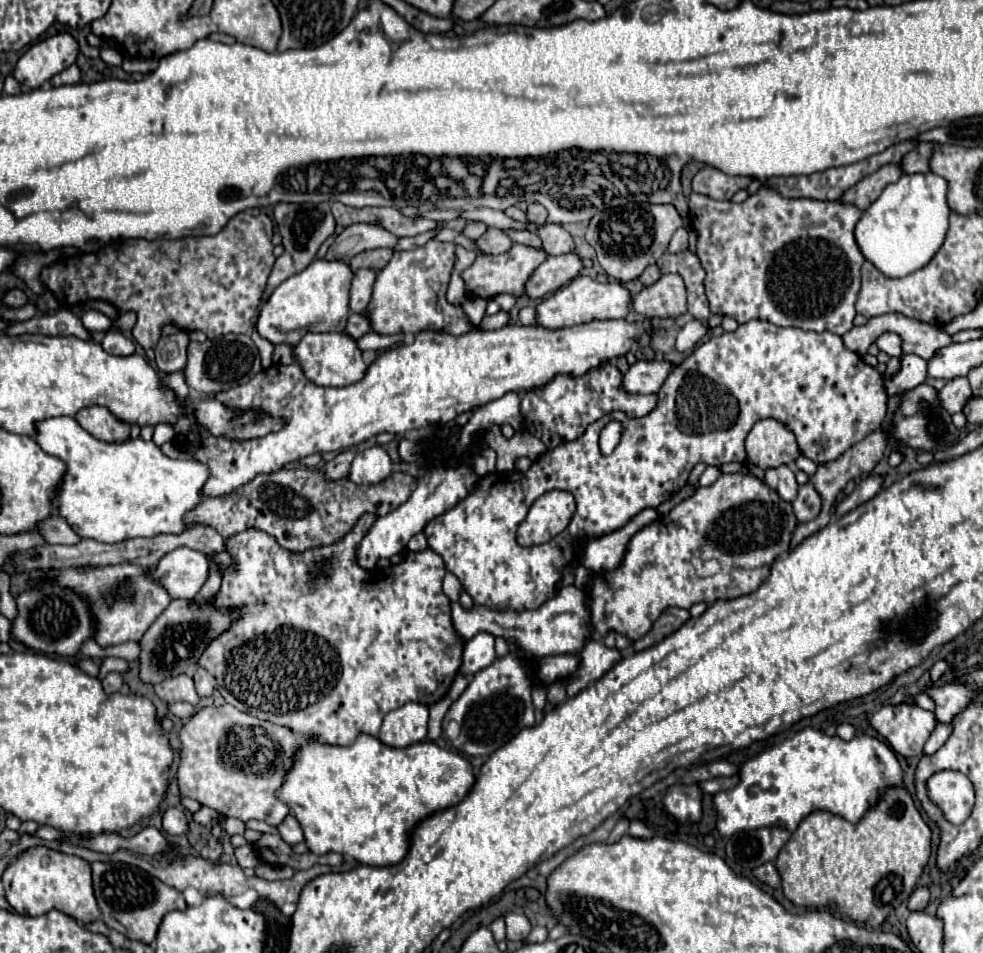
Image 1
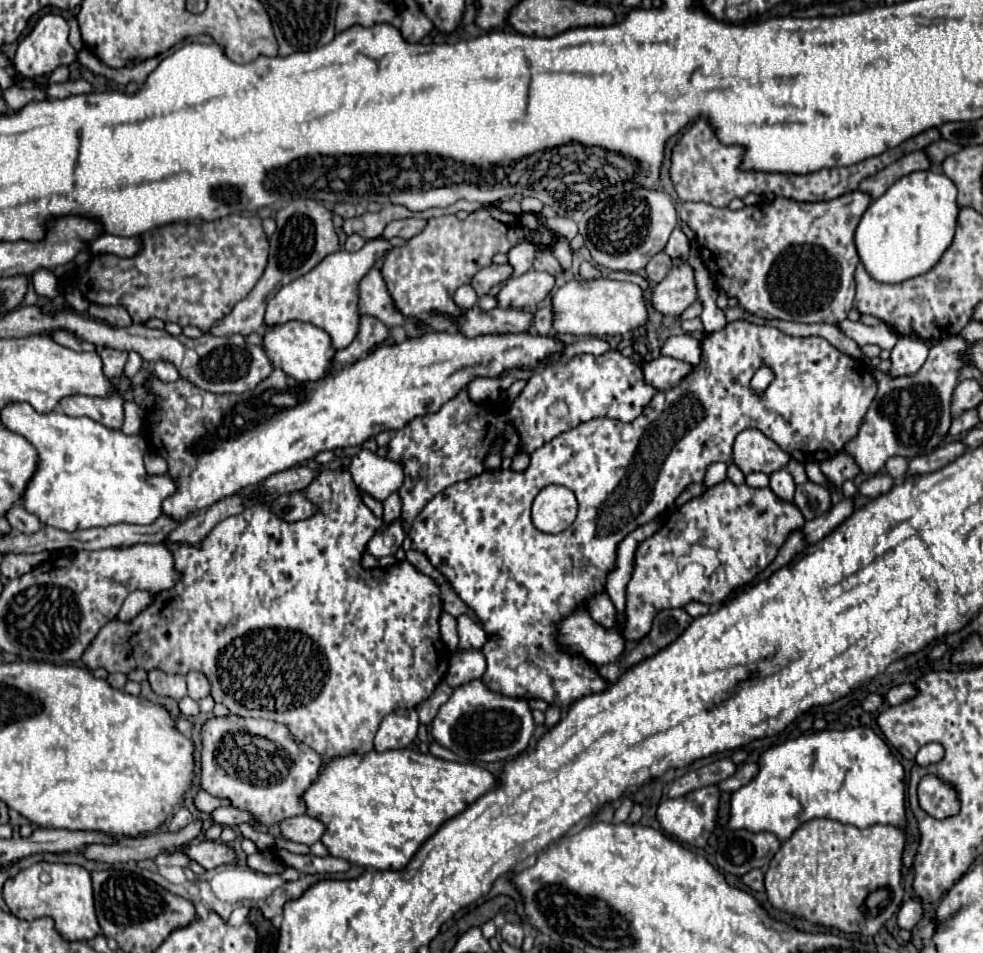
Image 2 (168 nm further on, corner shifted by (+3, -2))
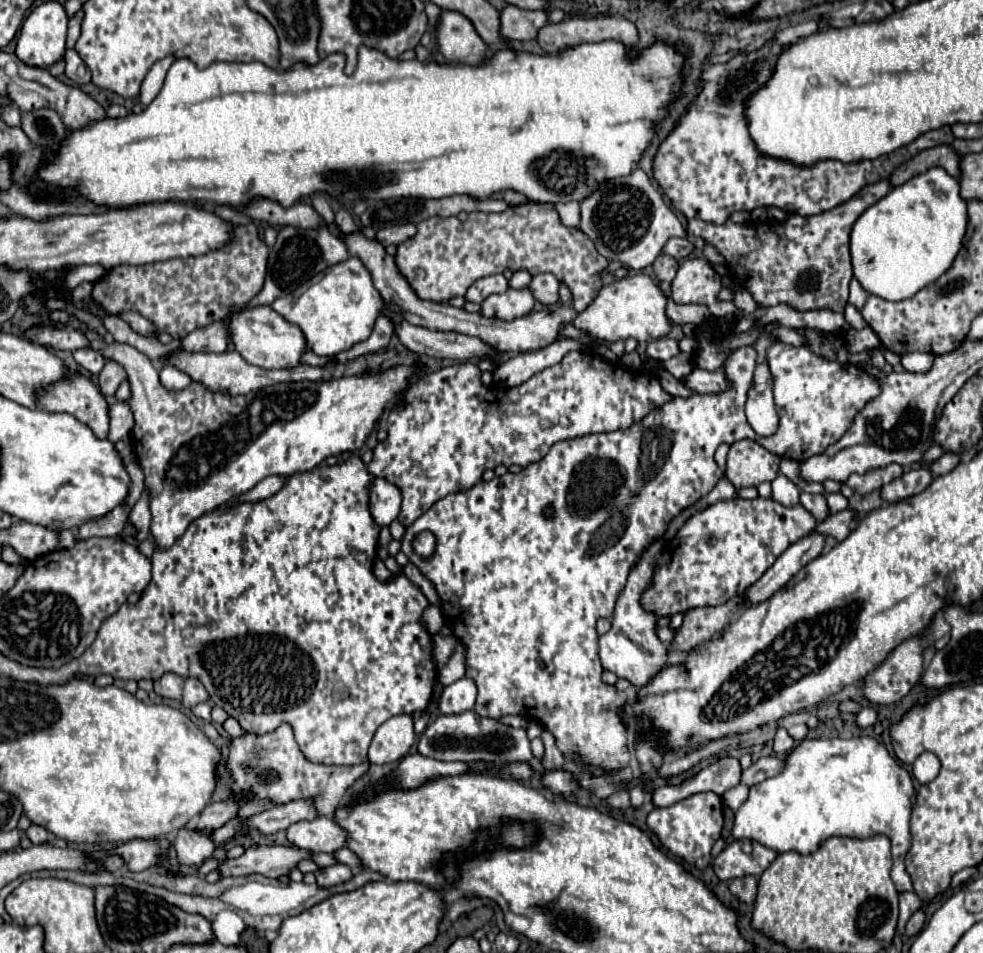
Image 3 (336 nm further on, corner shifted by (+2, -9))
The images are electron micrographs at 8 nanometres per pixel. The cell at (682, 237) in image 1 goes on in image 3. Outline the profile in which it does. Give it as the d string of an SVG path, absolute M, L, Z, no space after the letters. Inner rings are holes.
M673 237L673 239L669 239L669 241L665 243L665 247L663 247L663 253L675 257L677 261L687 259L693 251L695 251L695 245L693 245L689 239L685 239L685 237Z

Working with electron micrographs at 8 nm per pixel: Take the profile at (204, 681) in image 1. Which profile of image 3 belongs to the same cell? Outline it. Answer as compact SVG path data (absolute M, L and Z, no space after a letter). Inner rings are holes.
M195 677L185 679L183 705L185 705L187 709L191 709L191 707L195 707L195 705L199 705L199 703L205 703L205 701L209 701L209 695L207 695L205 687L199 683L199 679L195 679Z

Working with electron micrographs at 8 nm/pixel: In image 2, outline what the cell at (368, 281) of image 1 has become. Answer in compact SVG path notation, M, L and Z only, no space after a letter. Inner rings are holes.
M372 268L360 282L360 314L370 314L382 320L388 328L404 328L410 338L424 334L428 328L418 320L396 310L394 300L382 280L378 268Z

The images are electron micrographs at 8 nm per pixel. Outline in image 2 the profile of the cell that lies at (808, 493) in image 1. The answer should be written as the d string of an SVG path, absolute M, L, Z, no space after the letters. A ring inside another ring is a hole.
M806 482L796 486L794 504L800 508L806 520L812 520L814 516L822 516L822 512L828 512L832 508L832 498L824 486Z

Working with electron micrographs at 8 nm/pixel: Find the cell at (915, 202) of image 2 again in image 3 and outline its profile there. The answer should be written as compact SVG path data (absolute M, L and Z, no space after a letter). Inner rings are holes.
M933 167L893 187L857 219L851 231L853 275L869 293L887 301L903 301L951 267L961 249L965 229L967 203L959 195L957 179Z

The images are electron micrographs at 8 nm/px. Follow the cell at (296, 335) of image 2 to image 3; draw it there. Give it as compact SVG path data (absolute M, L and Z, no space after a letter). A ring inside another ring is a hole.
M269 305L233 313L233 321L229 327L235 349L243 355L247 363L257 365L261 369L295 369L301 365L303 351L307 351L307 339L303 331L297 325L285 321Z

